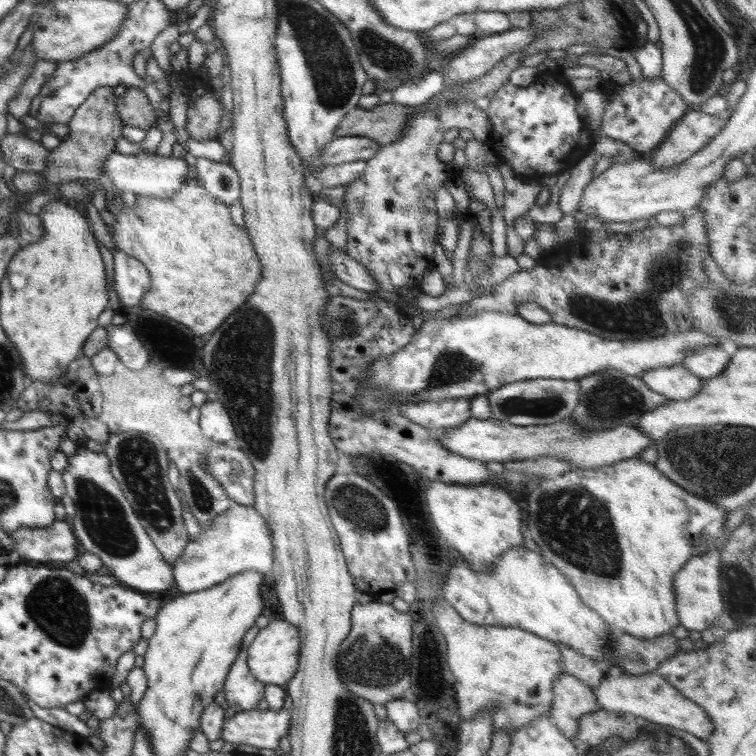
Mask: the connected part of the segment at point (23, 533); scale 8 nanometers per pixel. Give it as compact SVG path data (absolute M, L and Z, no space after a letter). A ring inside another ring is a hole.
M55 520L42 528L18 528L8 538L20 559L54 564L78 558L77 538L66 520Z

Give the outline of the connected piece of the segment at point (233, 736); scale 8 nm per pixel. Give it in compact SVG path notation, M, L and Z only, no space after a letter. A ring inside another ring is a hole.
M282 708L280 710L236 710L228 712L224 719L224 727L220 731L220 738L232 744L248 744L261 748L270 748L276 750L280 739L288 734L290 729L290 712Z

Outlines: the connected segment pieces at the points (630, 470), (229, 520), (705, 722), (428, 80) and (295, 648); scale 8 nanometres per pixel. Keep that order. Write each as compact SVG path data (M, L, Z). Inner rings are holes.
M640 456L624 459L611 465L596 468L573 468L561 475L550 474L526 494L530 494L530 498L528 498L528 508L523 506L524 527L530 530L530 536L543 558L566 575L567 581L570 581L570 584L576 589L582 602L585 602L586 606L589 606L594 612L598 612L612 630L619 630L642 639L651 639L666 634L672 635L674 627L680 626L676 614L674 574L682 569L682 566L690 558L701 556L708 550L721 551L723 545L730 539L730 531L723 528L725 516L728 516L728 511L724 507L718 507L708 499L703 500L690 495L688 491L678 487L677 483L672 483L666 478L666 475L662 474L653 464L644 462Z
M232 504L231 508L220 514L212 523L209 530L202 531L196 540L192 540L184 548L182 555L173 563L173 586L182 595L201 591L233 577L245 570L258 570L269 574L273 565L272 532L266 526L261 515L254 506Z
M622 671L606 673L604 679L593 689L597 703L608 711L620 711L648 719L659 725L686 731L704 741L714 731L714 724L706 710L694 701L682 696L662 675L646 673L626 674Z
M430 71L417 80L404 81L393 91L393 102L414 107L432 99L444 84L442 74Z
M284 620L272 621L262 628L248 647L247 664L252 676L268 684L287 684L297 671L300 658L300 638L294 626Z

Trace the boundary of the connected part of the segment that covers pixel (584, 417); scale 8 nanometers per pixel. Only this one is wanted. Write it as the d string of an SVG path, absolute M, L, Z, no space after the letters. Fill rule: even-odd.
M604 369L578 379L580 399L570 413L569 420L586 430L612 430L614 426L632 426L646 412L666 403L666 396L650 390L640 376L634 376L618 369Z

